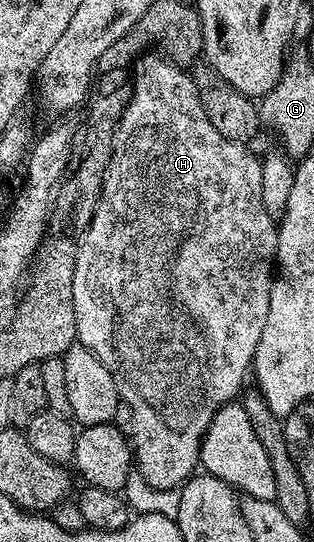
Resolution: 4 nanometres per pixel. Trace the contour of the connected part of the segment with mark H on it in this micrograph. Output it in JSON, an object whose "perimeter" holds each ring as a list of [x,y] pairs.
{"perimeter":[[[143,53],[137,59],[136,70],[139,70],[139,74],[135,78],[133,75],[130,100],[114,130],[114,143],[110,149],[110,159],[106,165],[102,191],[94,215],[76,238],[72,304],[76,312],[77,341],[91,350],[100,364],[108,368],[108,372],[112,372],[119,399],[126,402],[128,408],[132,408],[132,462],[136,473],[152,488],[178,490],[199,465],[202,437],[210,429],[212,416],[225,402],[235,401],[239,397],[243,389],[242,381],[251,373],[256,344],[260,340],[260,332],[264,332],[268,316],[270,284],[278,253],[278,228],[275,219],[264,208],[264,200],[260,200],[262,163],[259,155],[254,155],[249,150],[249,145],[220,136],[220,132],[212,128],[212,120],[204,116],[193,77],[183,67],[175,66],[157,53],[150,53]]]}

